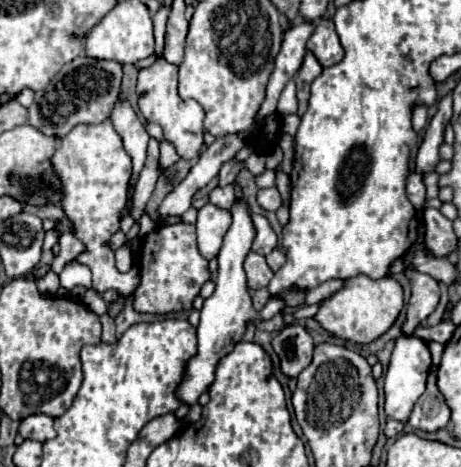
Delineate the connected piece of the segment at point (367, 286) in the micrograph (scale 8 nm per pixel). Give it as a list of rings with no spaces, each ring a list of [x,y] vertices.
[[[358,275],[346,279],[340,291],[324,299],[314,319],[320,323],[322,329],[326,329],[338,339],[354,343],[372,343],[394,325],[402,307],[404,307],[404,291],[396,279],[382,277],[374,281],[366,275]]]

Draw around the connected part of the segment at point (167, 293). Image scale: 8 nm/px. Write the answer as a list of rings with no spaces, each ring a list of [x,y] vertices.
[[[176,223],[156,227],[144,237],[138,263],[142,271],[142,281],[134,291],[134,307],[140,313],[170,313],[192,309],[194,297],[200,293],[200,287],[210,279],[208,261],[196,249],[194,225]]]

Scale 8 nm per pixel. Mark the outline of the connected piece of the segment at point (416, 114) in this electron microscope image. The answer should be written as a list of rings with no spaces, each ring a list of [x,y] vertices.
[[[416,105],[416,107],[412,109],[412,127],[414,127],[414,131],[424,129],[424,127],[426,127],[426,121],[428,121],[428,117],[426,117],[426,107],[424,107],[424,105]]]

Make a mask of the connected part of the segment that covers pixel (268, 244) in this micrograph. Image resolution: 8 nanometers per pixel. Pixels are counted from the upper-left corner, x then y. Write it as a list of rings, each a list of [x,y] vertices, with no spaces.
[[[252,215],[252,225],[256,231],[252,251],[260,253],[260,255],[268,255],[276,247],[276,233],[272,231],[266,217],[262,217],[262,215]]]

